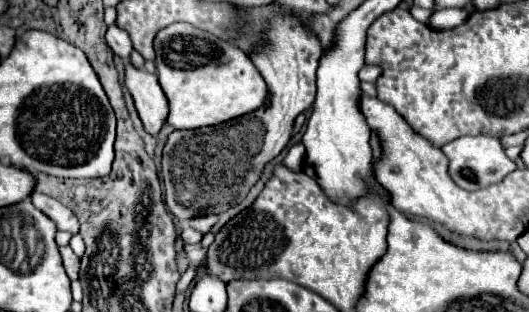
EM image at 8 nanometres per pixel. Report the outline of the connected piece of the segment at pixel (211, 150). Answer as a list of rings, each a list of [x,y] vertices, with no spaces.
[[[296,16],[276,18],[270,24],[270,30],[266,32],[264,48],[250,56],[254,66],[262,74],[264,82],[268,84],[266,106],[252,112],[252,114],[228,120],[228,122],[212,126],[212,128],[174,130],[168,136],[168,142],[166,142],[164,152],[162,152],[162,180],[164,180],[164,188],[166,188],[164,200],[166,200],[168,210],[180,222],[186,222],[186,220],[196,218],[196,216],[222,214],[246,198],[250,188],[262,176],[264,166],[272,158],[276,158],[282,152],[282,148],[288,144],[294,118],[312,106],[314,96],[316,96],[316,68],[318,68],[320,56],[322,56],[322,48],[320,48],[318,38],[312,36]]]

